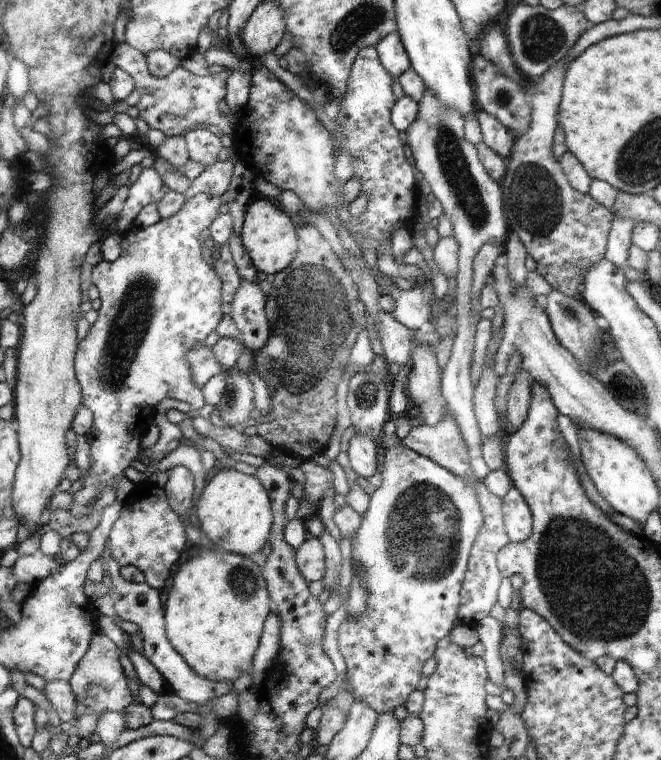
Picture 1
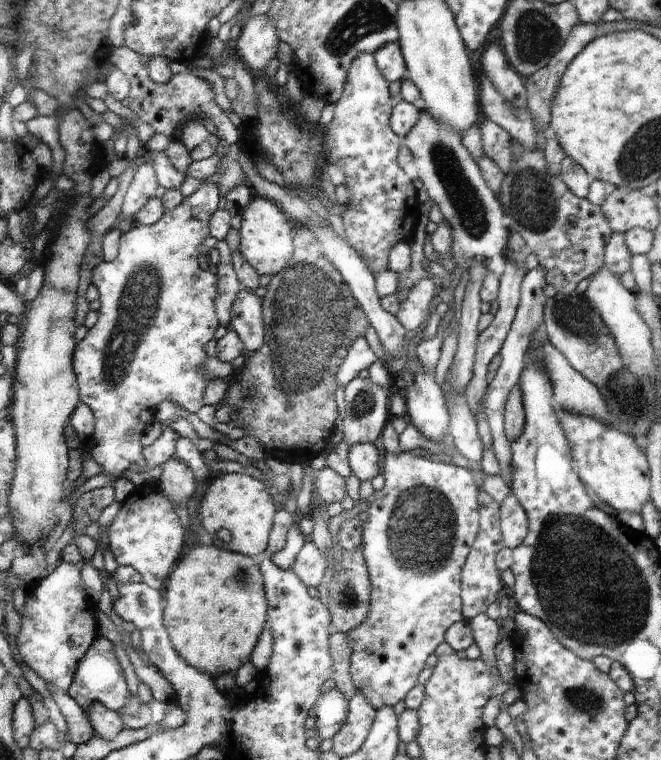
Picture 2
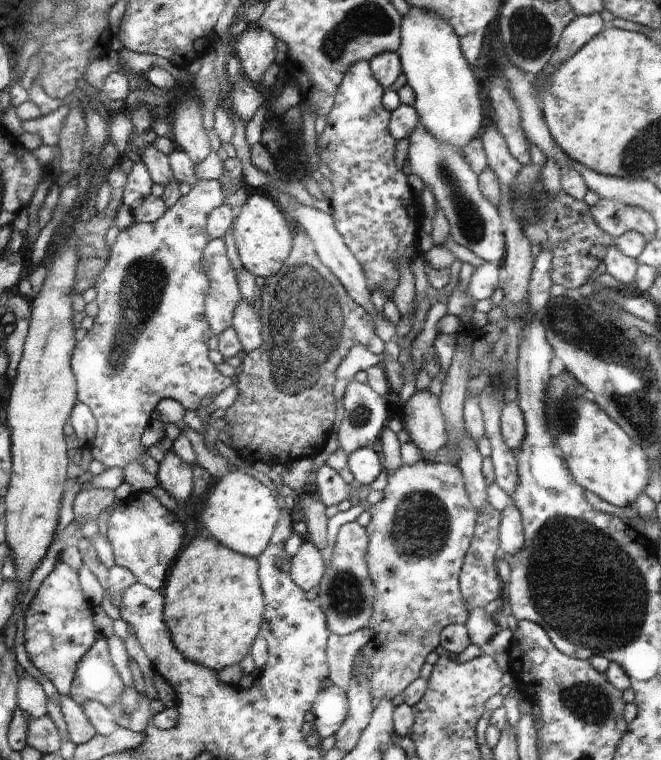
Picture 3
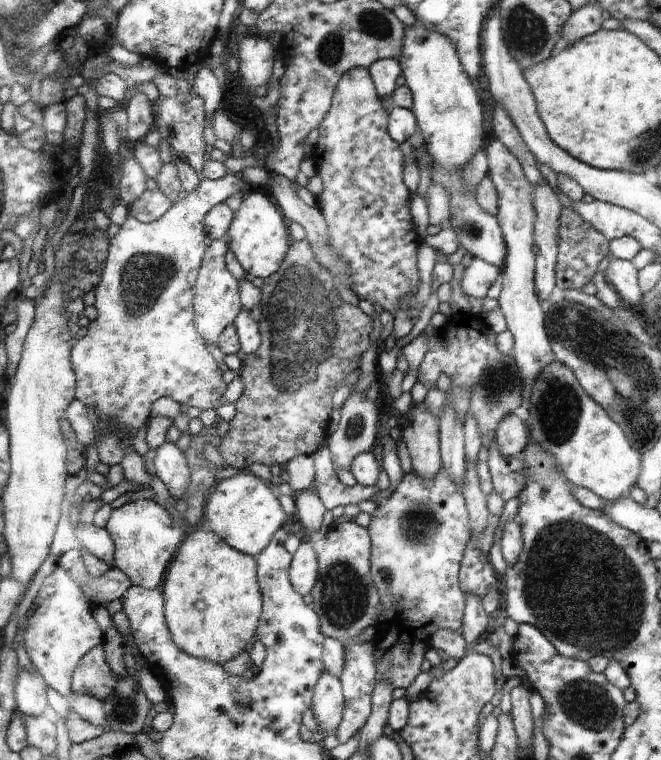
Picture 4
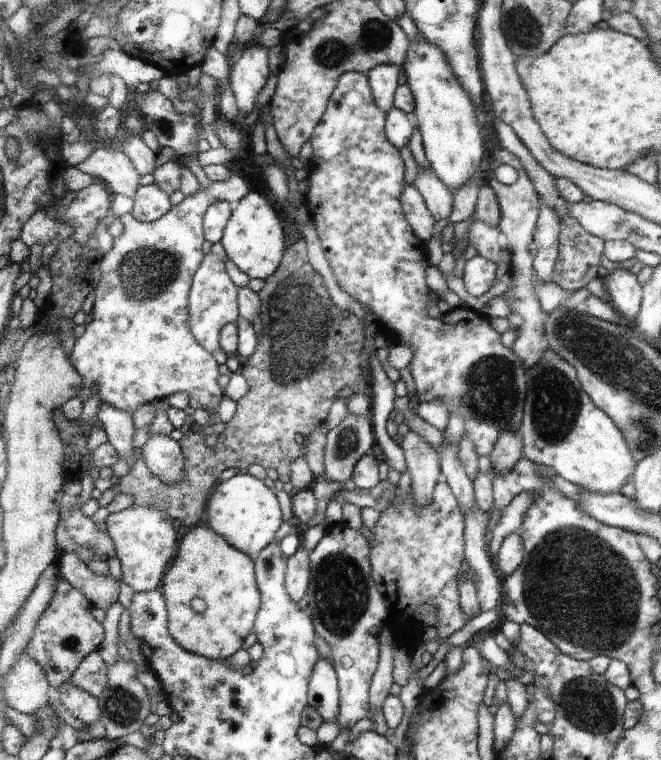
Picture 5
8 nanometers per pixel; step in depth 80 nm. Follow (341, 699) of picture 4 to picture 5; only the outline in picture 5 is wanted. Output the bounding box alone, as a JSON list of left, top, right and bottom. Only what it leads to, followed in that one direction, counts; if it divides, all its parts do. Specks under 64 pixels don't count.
[307,659,339,721]

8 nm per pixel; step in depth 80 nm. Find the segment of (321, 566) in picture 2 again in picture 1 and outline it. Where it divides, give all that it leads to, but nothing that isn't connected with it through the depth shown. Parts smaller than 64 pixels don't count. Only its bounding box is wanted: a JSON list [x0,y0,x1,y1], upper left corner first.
[295,536,325,584]

